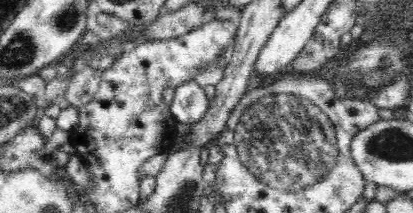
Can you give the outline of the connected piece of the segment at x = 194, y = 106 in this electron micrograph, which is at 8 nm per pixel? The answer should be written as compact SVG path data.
M190 81L175 88L169 110L177 123L194 124L204 117L209 103L204 88Z

